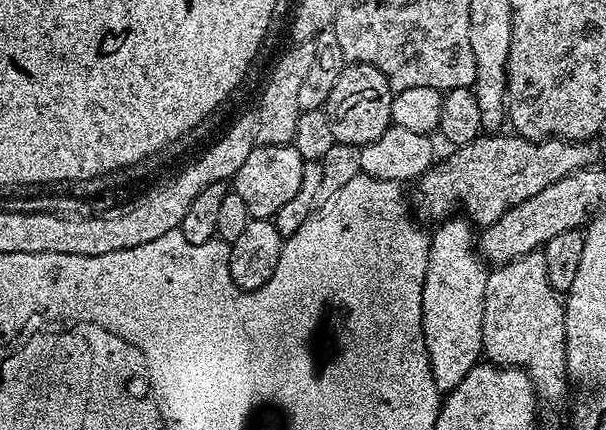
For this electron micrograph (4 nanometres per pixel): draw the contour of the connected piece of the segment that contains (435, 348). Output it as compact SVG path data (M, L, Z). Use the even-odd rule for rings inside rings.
M453 215L437 224L435 229L436 234L433 232L430 237L426 279L422 287L422 329L426 339L426 351L430 355L430 367L434 371L434 383L441 391L447 391L458 387L458 383L466 379L466 375L481 360L484 352L482 307L490 269L478 252L473 226L463 216Z

